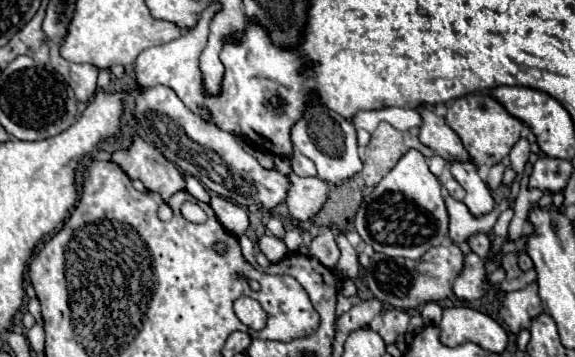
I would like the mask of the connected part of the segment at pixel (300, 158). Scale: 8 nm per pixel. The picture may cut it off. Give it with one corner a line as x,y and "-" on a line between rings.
295,152
295,154
291,156
291,168
293,168
293,172
295,172
297,176
315,176
315,174
317,174
313,162
311,162
309,158
305,158
303,154
299,154
299,152

